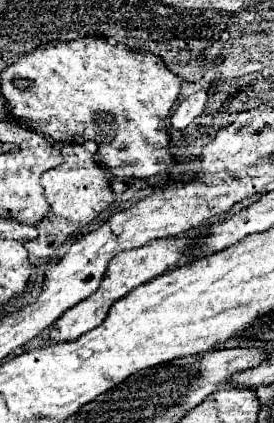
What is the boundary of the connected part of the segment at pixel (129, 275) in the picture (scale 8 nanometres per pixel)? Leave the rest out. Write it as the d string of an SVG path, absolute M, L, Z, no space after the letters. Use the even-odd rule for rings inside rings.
M161 238L155 242L149 242L143 248L135 248L135 250L127 250L123 254L117 254L117 258L113 258L109 270L107 270L107 278L103 280L103 286L99 286L99 290L95 294L91 294L91 298L87 298L87 302L79 302L79 306L73 306L71 310L67 310L67 314L63 314L63 318L59 318L59 322L55 322L55 326L49 332L49 340L51 342L73 342L79 336L83 336L85 332L97 328L109 308L121 300L123 296L127 296L133 288L149 282L151 278L163 274L169 266L177 264L179 260L183 260L187 256L187 250L195 244L193 238ZM59 324L59 326L57 326Z

